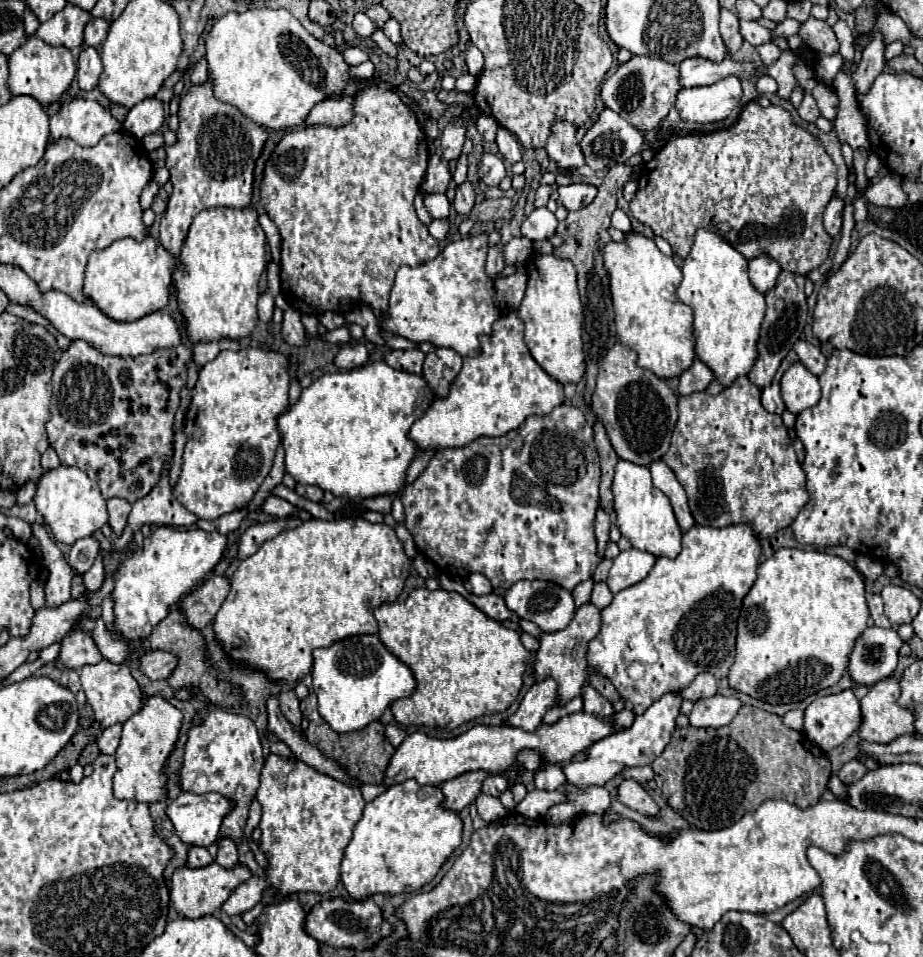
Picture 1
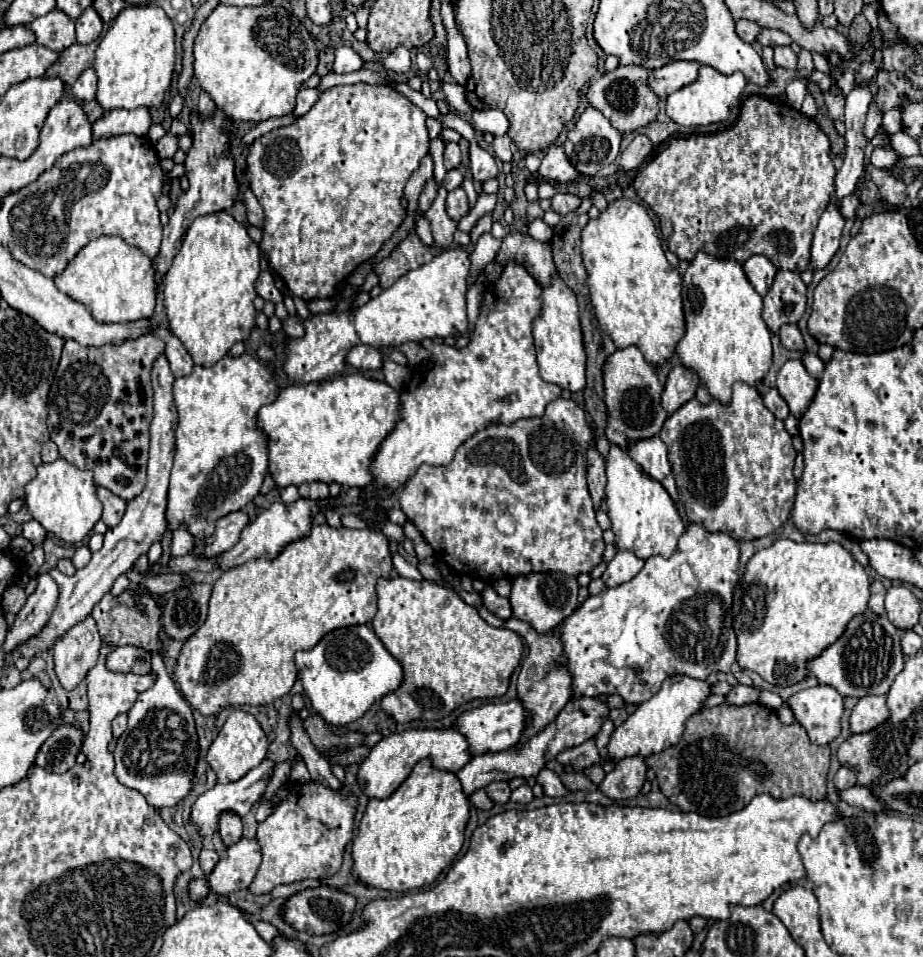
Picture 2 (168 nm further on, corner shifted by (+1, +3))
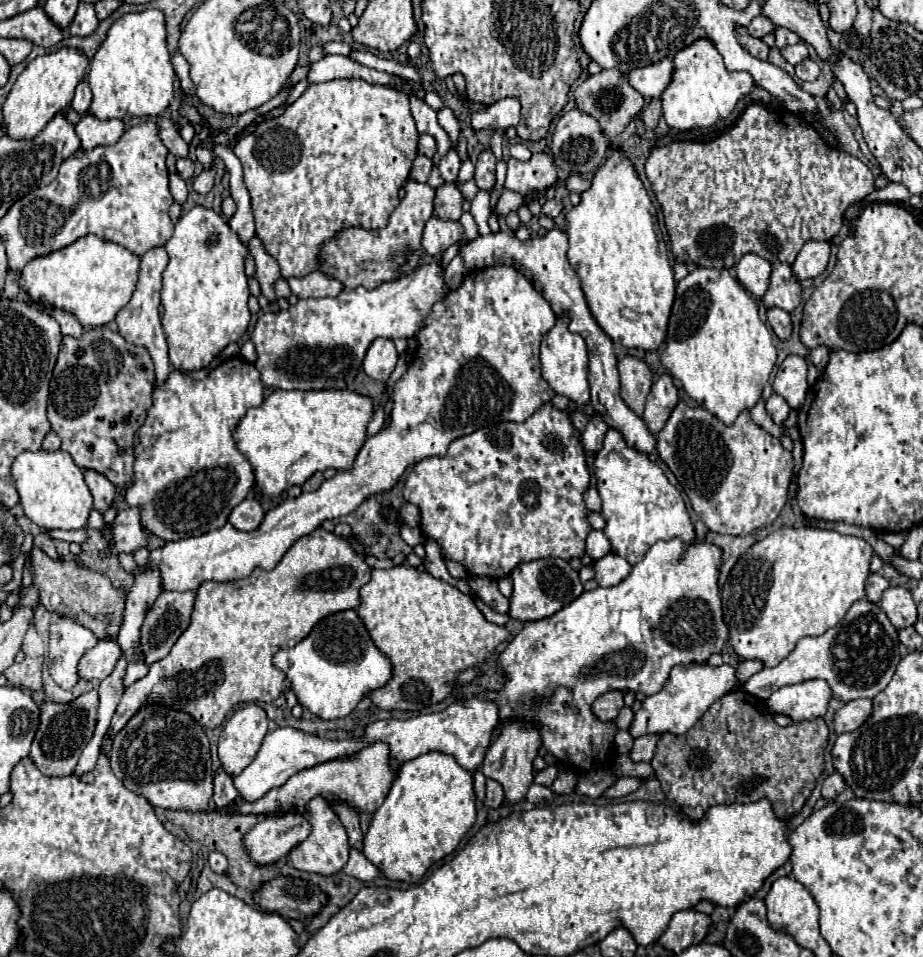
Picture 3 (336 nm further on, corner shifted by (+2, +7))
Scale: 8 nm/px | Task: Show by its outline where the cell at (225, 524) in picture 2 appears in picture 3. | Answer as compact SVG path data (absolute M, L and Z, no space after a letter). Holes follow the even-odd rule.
M248 495L240 505L236 505L230 513L230 523L240 531L254 531L260 527L264 519L264 511L260 503L254 499L254 495Z

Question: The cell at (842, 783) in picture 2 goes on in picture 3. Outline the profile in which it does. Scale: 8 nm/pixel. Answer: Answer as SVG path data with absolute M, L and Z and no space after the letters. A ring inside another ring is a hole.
M834 773L834 775L830 775L830 777L824 779L824 785L822 785L822 797L828 799L828 801L834 801L834 797L840 795L840 793L844 791L844 787L846 787L844 779L842 779L838 773Z

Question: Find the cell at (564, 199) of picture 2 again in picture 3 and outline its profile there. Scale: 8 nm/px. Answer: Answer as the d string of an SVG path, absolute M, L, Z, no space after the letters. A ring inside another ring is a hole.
M548 199L548 201L542 205L542 213L544 213L546 217L554 219L554 217L558 217L558 215L562 213L562 203L558 203L556 199Z

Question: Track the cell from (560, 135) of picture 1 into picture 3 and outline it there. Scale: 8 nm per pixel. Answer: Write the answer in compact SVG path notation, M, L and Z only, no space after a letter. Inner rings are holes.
M532 153L528 161L516 161L516 159L508 161L504 187L526 197L530 193L552 187L556 181L558 175L552 157L546 153Z

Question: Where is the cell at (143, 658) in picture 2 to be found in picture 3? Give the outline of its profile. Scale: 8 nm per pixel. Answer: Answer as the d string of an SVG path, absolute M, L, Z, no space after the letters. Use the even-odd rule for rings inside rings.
M98 641L82 659L80 659L80 677L88 681L106 679L120 657L120 645L116 641Z

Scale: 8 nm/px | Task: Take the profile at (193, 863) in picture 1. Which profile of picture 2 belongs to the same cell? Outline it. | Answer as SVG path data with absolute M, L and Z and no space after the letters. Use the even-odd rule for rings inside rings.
M201 849L201 853L199 853L199 865L201 865L205 875L209 875L213 871L217 861L219 861L219 855L213 849Z

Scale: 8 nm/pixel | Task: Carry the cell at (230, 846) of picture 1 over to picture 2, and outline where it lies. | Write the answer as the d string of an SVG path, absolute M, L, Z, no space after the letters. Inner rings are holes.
M223 813L219 821L219 835L225 847L231 847L241 839L241 819L235 813Z

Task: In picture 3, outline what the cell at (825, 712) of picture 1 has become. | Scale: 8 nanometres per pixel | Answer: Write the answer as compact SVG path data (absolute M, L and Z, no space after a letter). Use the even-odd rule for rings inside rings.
M808 679L796 685L784 685L776 689L766 705L772 713L788 715L792 721L822 717L828 709L832 691L824 679Z

